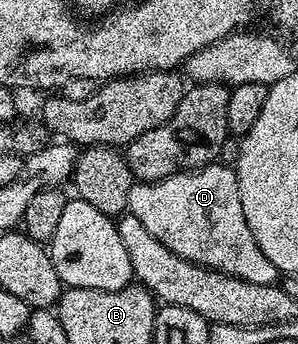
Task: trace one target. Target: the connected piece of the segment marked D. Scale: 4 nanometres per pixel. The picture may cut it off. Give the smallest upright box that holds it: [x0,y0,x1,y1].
[128,162,278,283]

